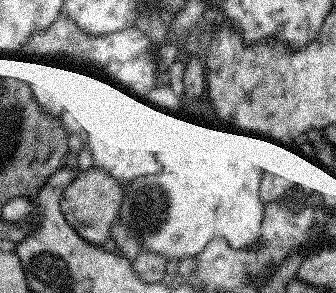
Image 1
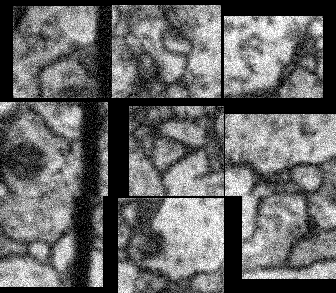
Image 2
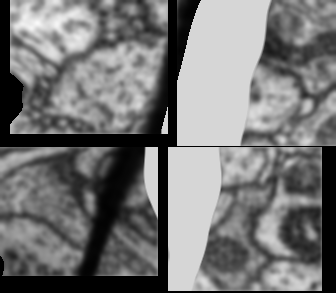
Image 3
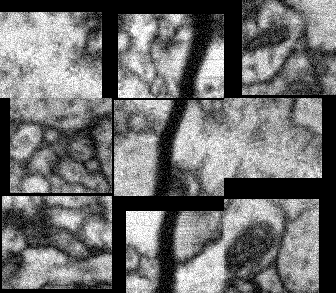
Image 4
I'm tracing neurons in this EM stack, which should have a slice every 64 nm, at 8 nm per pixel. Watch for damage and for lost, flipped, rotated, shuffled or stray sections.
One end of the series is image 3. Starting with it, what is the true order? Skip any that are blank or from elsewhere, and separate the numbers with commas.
3, 1, 4, 2

